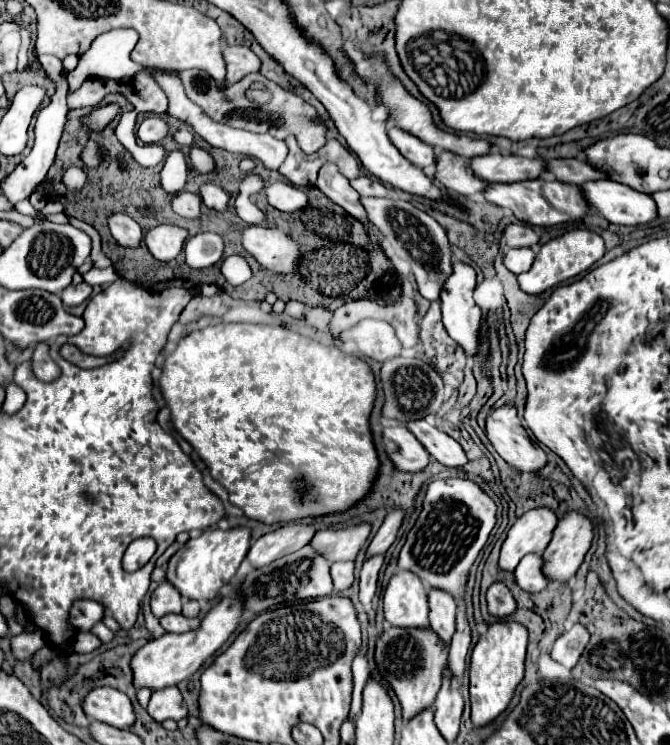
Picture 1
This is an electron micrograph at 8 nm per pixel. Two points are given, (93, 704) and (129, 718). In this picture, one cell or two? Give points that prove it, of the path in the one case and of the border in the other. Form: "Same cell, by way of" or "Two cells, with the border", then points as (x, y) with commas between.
Same cell, by way of (108, 714)

